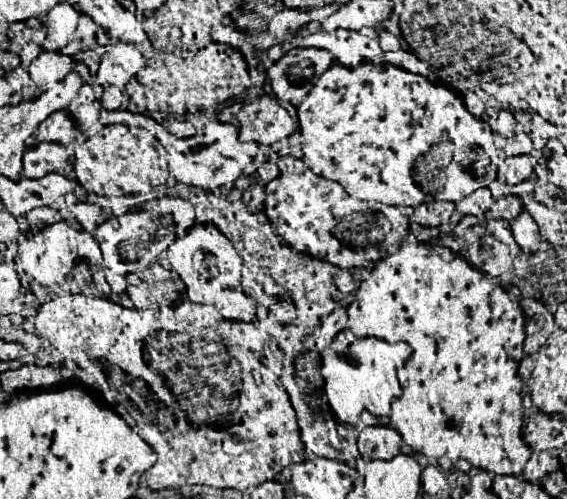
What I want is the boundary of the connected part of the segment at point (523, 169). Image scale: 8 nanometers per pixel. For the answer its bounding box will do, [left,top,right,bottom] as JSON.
[497,155,535,185]

